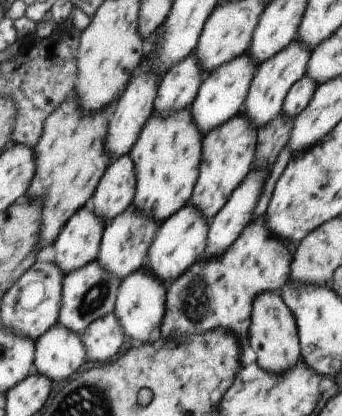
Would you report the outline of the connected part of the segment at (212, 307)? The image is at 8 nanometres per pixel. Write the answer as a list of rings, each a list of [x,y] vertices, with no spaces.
[[[260,215],[258,217],[256,217],[255,219],[253,219],[250,223],[248,223],[243,229],[242,232],[240,232],[240,234],[234,239],[234,242],[232,242],[232,244],[230,246],[228,246],[228,248],[226,250],[224,250],[224,252],[222,254],[220,254],[219,257],[212,257],[209,259],[202,259],[202,258],[198,258],[196,261],[194,261],[188,268],[186,268],[186,270],[184,270],[184,272],[182,272],[182,274],[179,274],[174,281],[172,281],[167,287],[167,291],[165,294],[165,309],[164,309],[164,314],[162,317],[162,320],[160,321],[160,324],[158,326],[158,330],[159,330],[159,336],[162,338],[170,338],[170,336],[174,336],[176,338],[180,338],[180,336],[176,336],[176,334],[188,334],[188,332],[208,332],[214,329],[218,329],[218,328],[222,328],[222,329],[226,329],[228,330],[228,332],[234,332],[234,334],[238,334],[237,338],[238,340],[240,340],[239,342],[239,350],[241,349],[241,347],[243,347],[244,341],[247,339],[247,332],[248,332],[248,327],[249,327],[249,318],[250,318],[250,313],[251,313],[251,302],[252,299],[256,296],[259,295],[260,293],[264,293],[264,292],[268,292],[268,291],[272,291],[272,292],[278,292],[279,288],[285,283],[285,280],[289,278],[289,270],[290,270],[290,261],[292,260],[292,253],[294,252],[295,246],[294,244],[292,244],[290,241],[285,241],[284,239],[280,240],[278,237],[274,237],[272,233],[269,233],[269,230],[267,229],[267,226],[265,225],[265,216]]]

